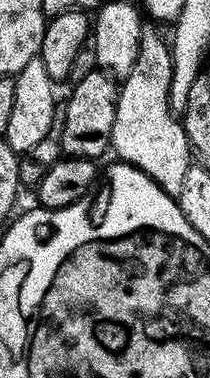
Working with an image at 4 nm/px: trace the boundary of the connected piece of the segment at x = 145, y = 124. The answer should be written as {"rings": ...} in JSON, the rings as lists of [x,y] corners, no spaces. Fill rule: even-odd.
{"rings":[[[151,28],[141,32],[141,44],[137,59],[128,75],[122,78],[116,96],[116,115],[111,134],[111,149],[116,149],[116,158],[137,166],[146,176],[150,176],[164,191],[179,195],[182,180],[194,158],[194,151],[188,145],[188,137],[183,125],[173,114],[168,103],[170,80],[172,79],[172,51],[169,43],[160,39],[160,34]]]}

